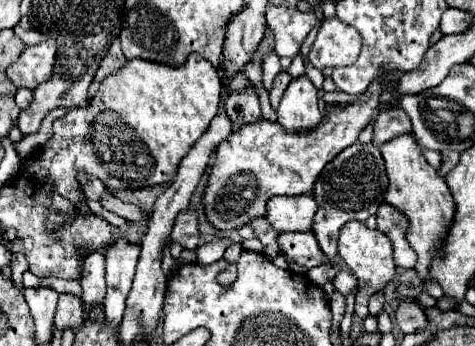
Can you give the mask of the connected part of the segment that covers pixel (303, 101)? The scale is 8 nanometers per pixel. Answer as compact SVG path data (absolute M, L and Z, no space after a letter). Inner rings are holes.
M300 75L290 81L276 113L278 123L282 123L286 131L312 129L316 121L320 121L318 89L306 75Z

